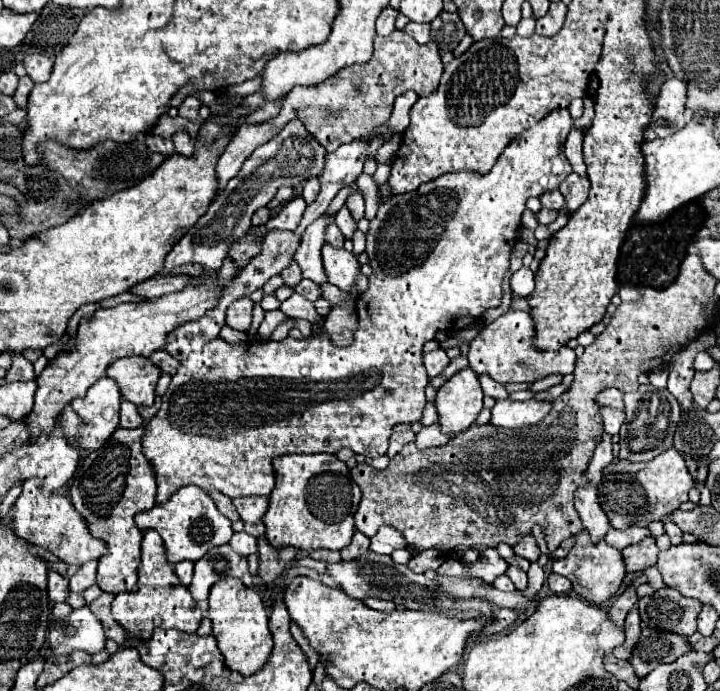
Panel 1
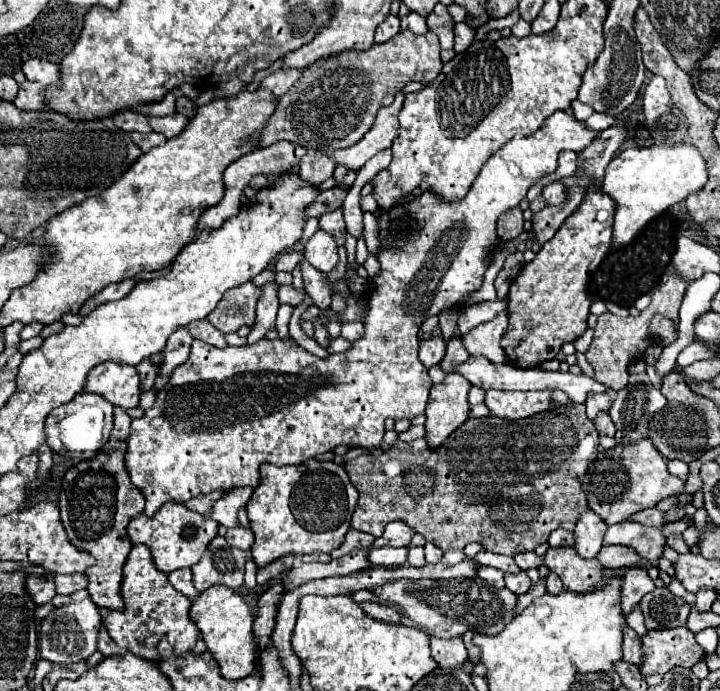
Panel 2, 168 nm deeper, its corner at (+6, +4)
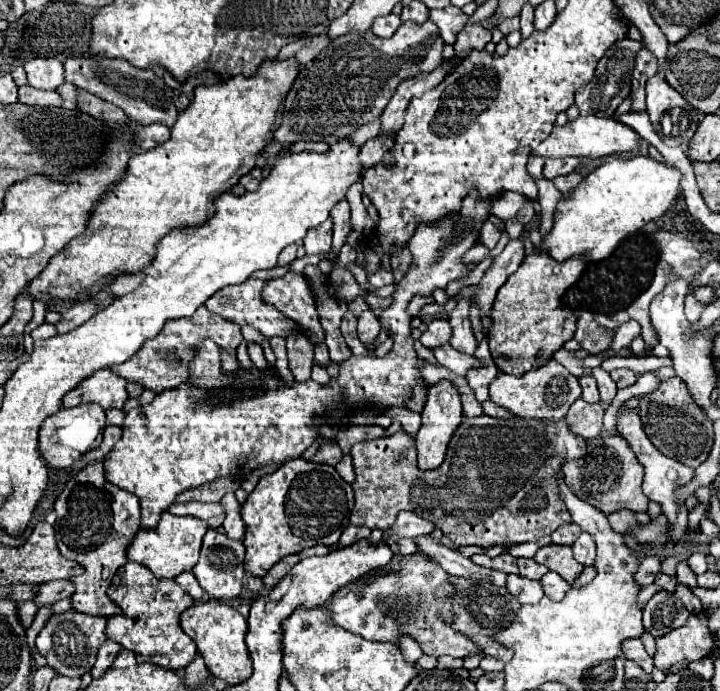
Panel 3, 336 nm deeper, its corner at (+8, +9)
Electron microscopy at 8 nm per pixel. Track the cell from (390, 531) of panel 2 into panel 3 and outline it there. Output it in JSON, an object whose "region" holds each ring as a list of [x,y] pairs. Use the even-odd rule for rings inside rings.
{"region":[[[404,511],[398,515],[394,527],[388,529],[386,533],[386,543],[392,545],[394,539],[400,539],[400,537],[418,537],[418,535],[428,535],[434,531],[434,525],[430,521],[424,521],[422,517],[418,517],[416,513],[412,511]]]}

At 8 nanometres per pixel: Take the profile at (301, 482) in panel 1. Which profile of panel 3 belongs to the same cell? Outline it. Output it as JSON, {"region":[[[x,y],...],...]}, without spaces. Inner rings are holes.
{"region":[[[304,459],[284,463],[276,473],[264,475],[242,505],[246,535],[246,573],[264,577],[282,557],[300,553],[304,547],[338,543],[344,523],[348,523],[354,505],[352,487],[330,465],[318,465]]]}

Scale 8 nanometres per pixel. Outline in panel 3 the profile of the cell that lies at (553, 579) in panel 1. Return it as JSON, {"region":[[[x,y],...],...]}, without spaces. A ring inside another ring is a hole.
{"region":[[[548,571],[548,573],[540,579],[540,583],[542,583],[542,587],[544,587],[546,597],[550,597],[552,601],[564,599],[564,595],[566,595],[568,589],[570,589],[570,583],[566,583],[560,575],[556,575],[556,573],[552,573],[552,571]]]}

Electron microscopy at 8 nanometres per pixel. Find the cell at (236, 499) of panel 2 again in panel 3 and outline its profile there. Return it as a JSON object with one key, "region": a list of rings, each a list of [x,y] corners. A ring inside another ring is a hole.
{"region":[[[172,503],[168,513],[198,517],[206,521],[208,529],[218,529],[224,521],[224,509],[220,503]]]}

